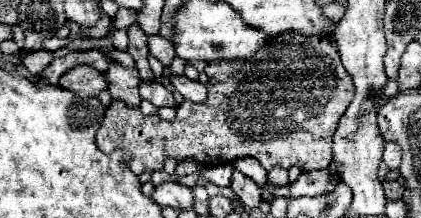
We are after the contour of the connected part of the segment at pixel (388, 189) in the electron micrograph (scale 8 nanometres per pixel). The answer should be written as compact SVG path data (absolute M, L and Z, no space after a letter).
M398 181L384 183L384 193L386 193L386 199L388 199L388 201L398 201L398 199L402 199L404 187L402 187Z

